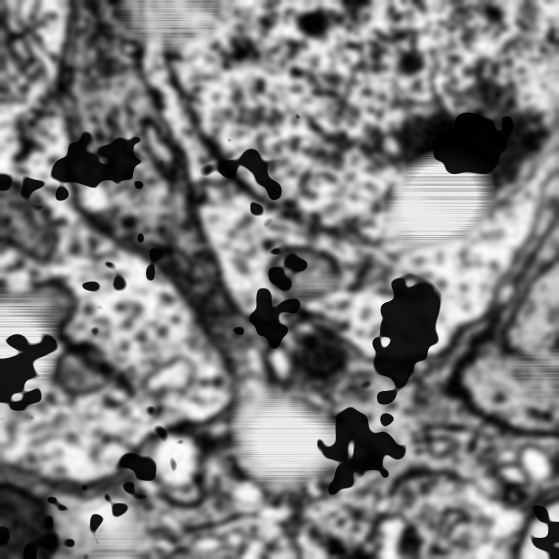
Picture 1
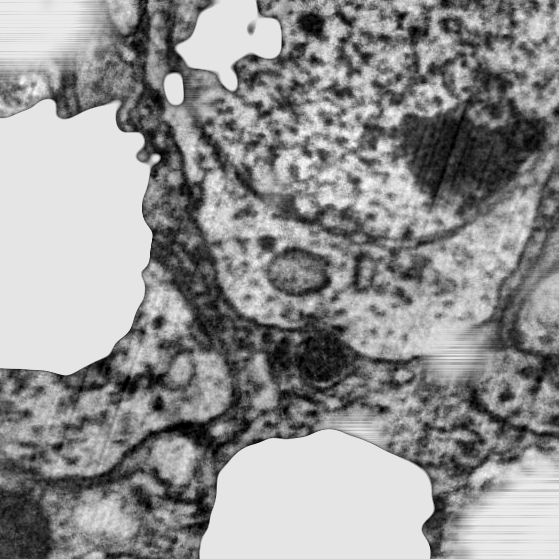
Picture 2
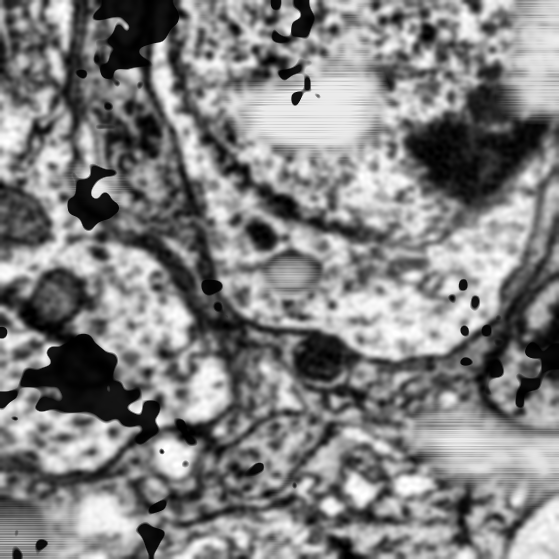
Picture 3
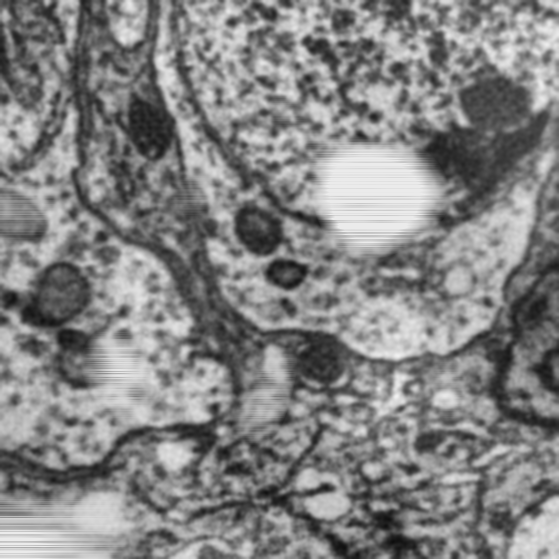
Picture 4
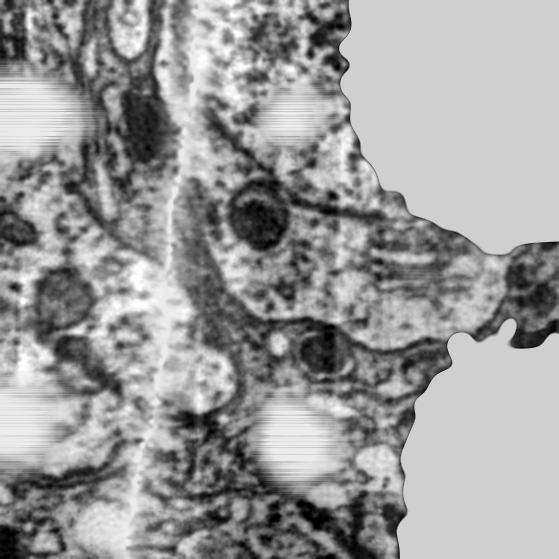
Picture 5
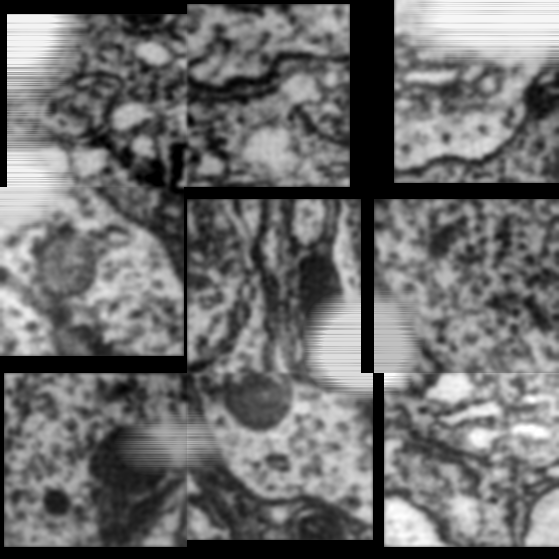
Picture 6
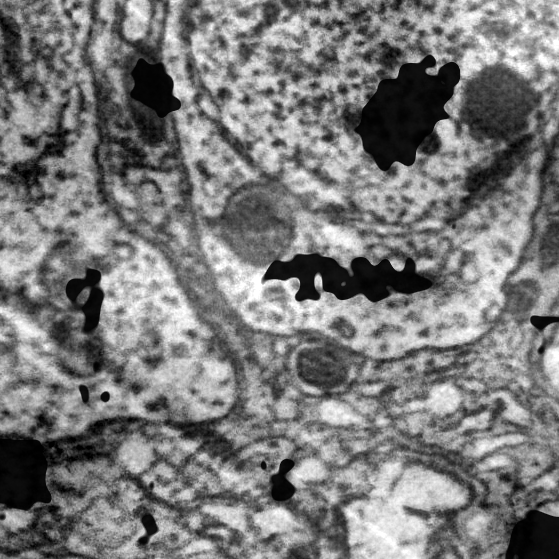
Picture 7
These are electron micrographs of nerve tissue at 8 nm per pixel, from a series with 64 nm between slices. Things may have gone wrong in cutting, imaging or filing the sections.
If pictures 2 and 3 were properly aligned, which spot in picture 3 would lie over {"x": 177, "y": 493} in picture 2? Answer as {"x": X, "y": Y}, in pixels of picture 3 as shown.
{"x": 177, "y": 493}

